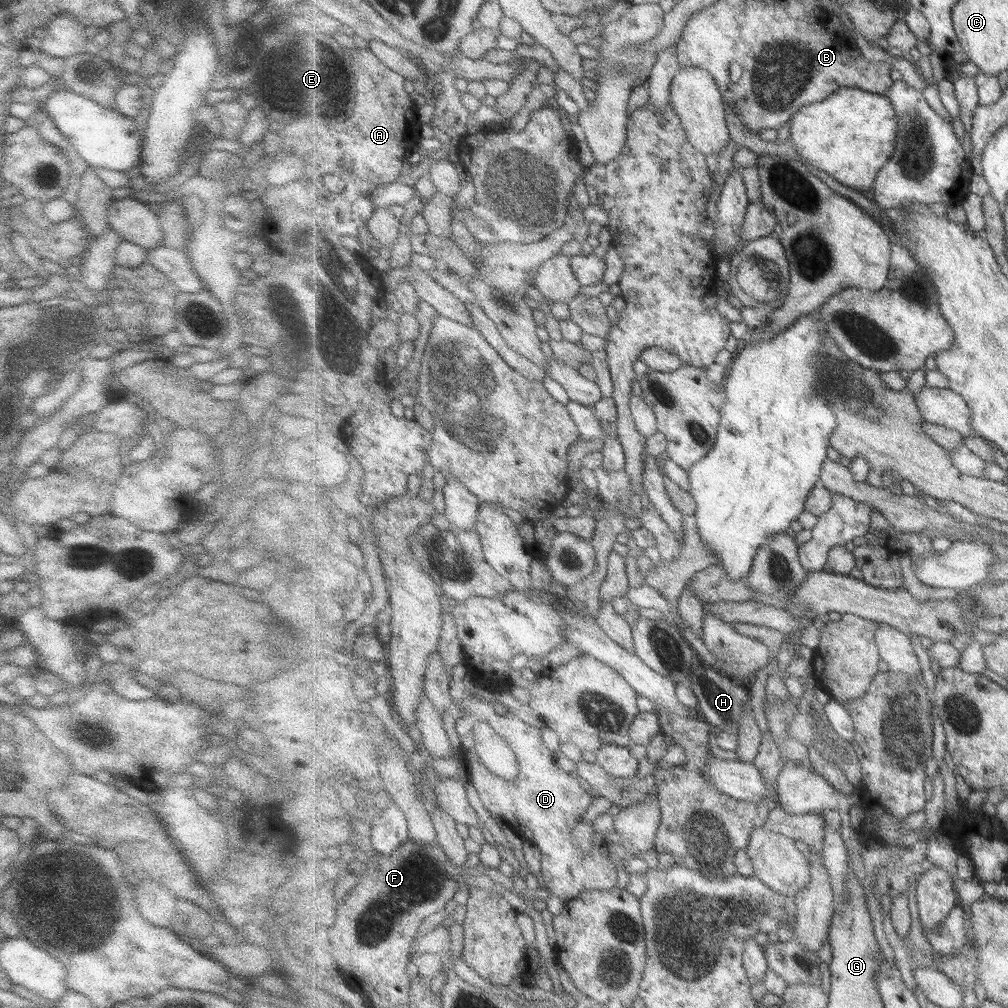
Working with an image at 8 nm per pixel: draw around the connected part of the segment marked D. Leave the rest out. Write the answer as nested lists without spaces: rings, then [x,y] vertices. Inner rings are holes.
[[[486,696],[485,700],[472,700],[467,698],[461,701],[461,713],[456,713],[456,732],[460,738],[461,750],[466,753],[466,762],[470,770],[472,783],[480,793],[480,797],[486,803],[486,809],[493,816],[499,816],[503,820],[507,820],[511,824],[511,828],[515,828],[525,840],[531,840],[541,852],[543,852],[543,880],[542,884],[545,895],[555,895],[564,903],[575,900],[589,890],[611,891],[619,886],[619,876],[617,876],[616,863],[611,861],[609,857],[603,856],[599,848],[592,847],[591,852],[583,852],[581,848],[577,848],[573,844],[571,832],[575,828],[575,824],[581,820],[582,816],[589,808],[589,802],[593,802],[593,796],[586,785],[581,781],[581,778],[574,772],[565,772],[559,769],[555,764],[555,753],[545,744],[542,737],[542,729],[530,726],[519,718],[517,724],[516,715],[511,711],[511,714],[499,714],[500,707],[496,701]],[[478,722],[488,722],[506,741],[512,746],[512,749],[518,756],[520,762],[520,775],[515,782],[509,782],[489,772],[488,768],[482,763],[479,755],[476,753],[476,742],[474,739],[474,726]]]

